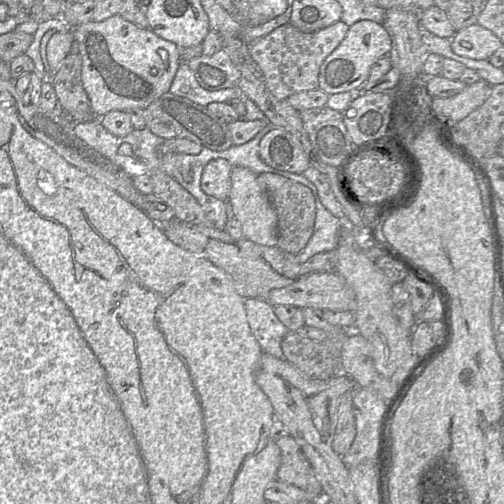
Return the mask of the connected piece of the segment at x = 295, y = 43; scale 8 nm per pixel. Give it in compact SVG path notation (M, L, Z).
M341 20L315 32L302 32L290 23L248 45L251 57L262 71L271 93L287 99L294 93L319 88L318 75L323 61L345 38L349 26Z

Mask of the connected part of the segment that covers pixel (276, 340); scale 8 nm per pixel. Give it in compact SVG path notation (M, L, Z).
M264 298L245 299L247 320L263 353L284 358L281 342L288 329L274 313L273 306Z

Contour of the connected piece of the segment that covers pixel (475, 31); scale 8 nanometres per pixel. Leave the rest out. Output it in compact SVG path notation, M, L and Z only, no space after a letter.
M475 23L460 31L450 39L453 52L474 60L488 60L503 44L490 30Z

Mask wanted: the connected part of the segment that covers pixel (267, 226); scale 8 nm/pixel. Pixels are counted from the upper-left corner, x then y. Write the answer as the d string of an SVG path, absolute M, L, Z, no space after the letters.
M233 166L231 190L226 202L228 202L234 218L240 222L245 239L259 245L275 247L278 242L277 213L269 201L267 193L259 184L257 180L258 175L248 168Z

